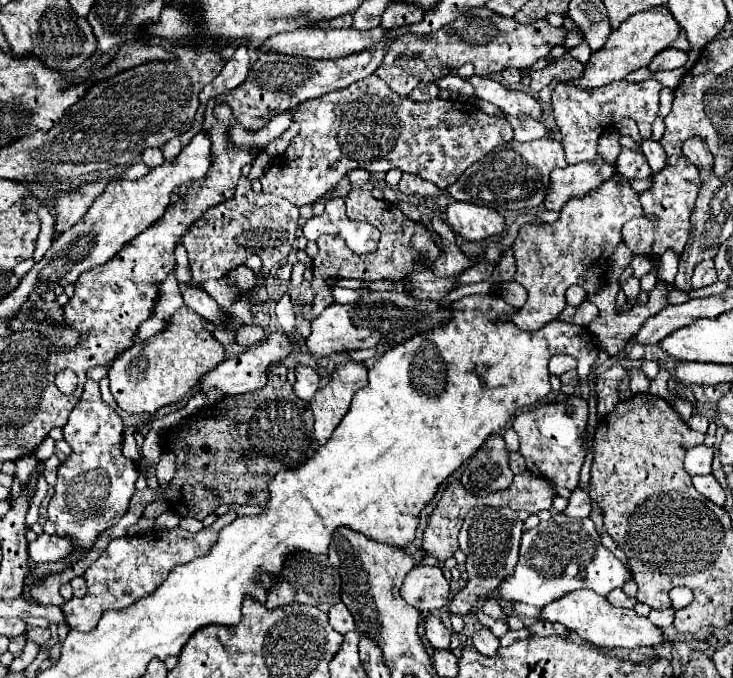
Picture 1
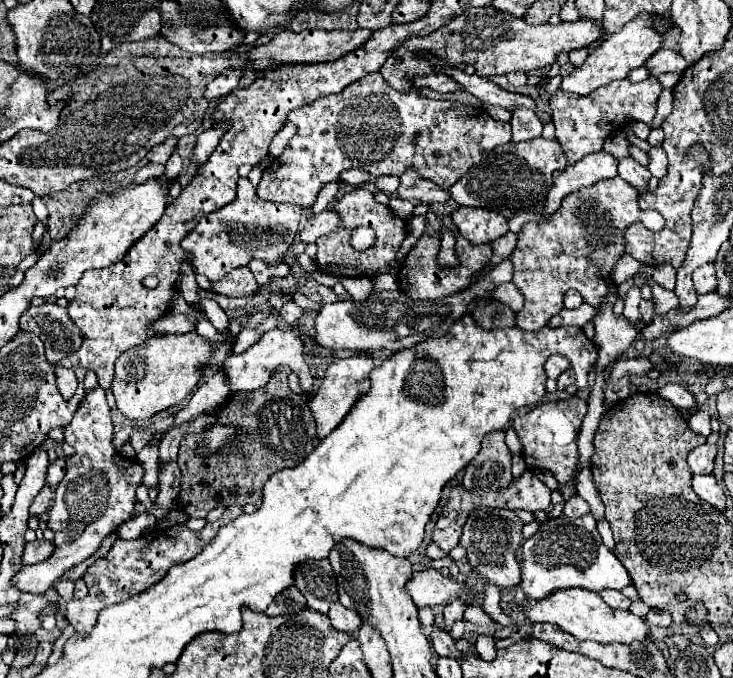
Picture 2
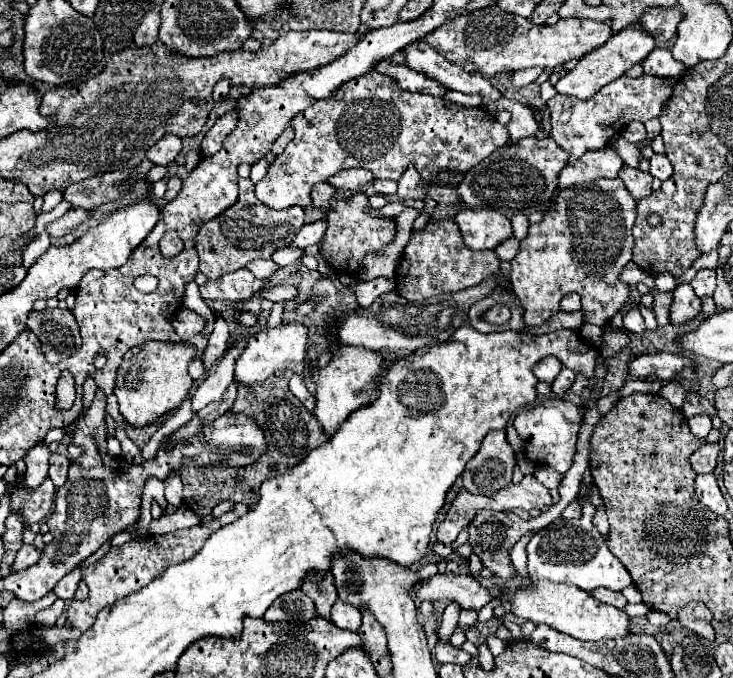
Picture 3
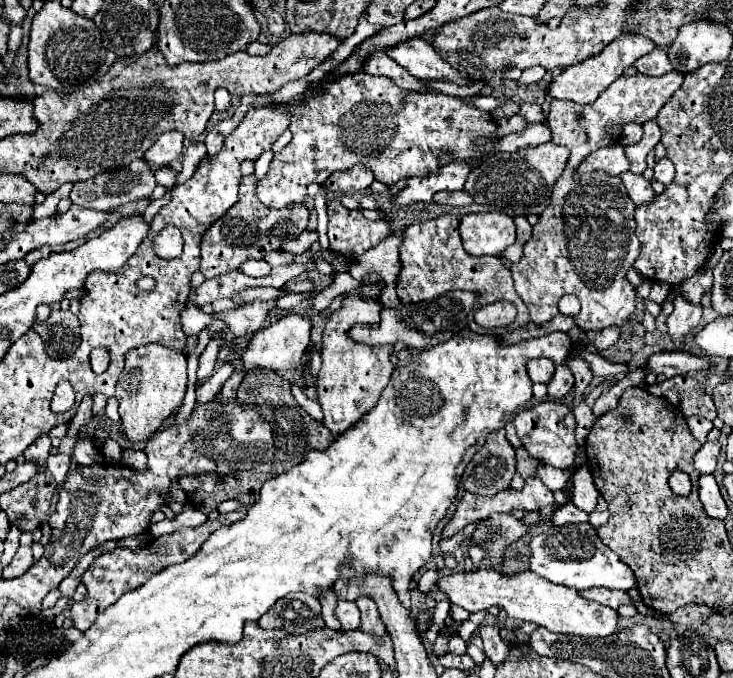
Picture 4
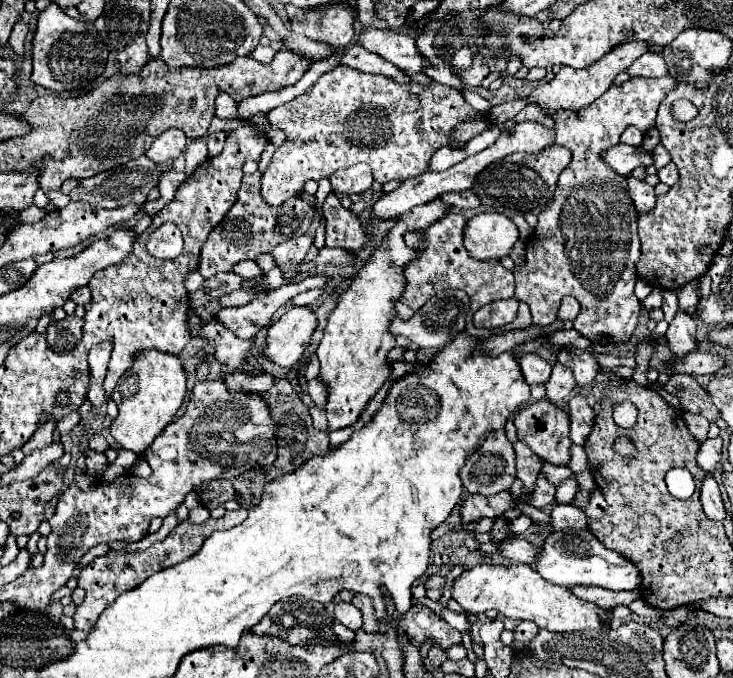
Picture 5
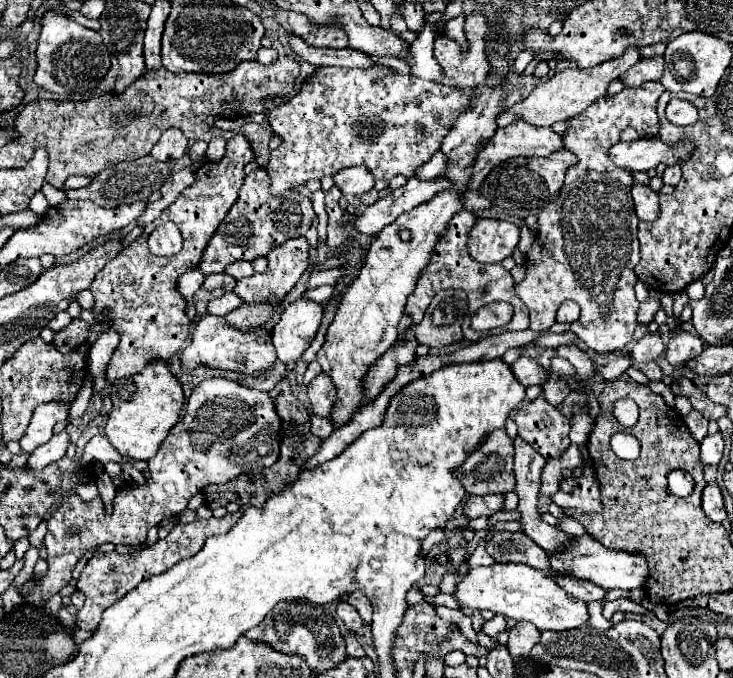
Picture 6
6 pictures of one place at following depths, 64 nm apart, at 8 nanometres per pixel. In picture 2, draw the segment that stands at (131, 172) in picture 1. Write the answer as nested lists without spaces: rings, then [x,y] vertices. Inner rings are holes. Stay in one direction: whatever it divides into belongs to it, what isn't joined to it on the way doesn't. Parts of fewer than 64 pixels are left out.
[[[148,164],[142,170],[138,170],[136,180],[138,182],[146,182],[146,178],[156,178],[160,174],[164,174],[164,166],[160,166],[160,164]]]

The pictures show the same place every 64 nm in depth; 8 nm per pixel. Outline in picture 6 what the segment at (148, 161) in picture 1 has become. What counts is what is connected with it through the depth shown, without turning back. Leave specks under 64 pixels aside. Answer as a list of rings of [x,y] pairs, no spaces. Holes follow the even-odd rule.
[[[168,128],[162,134],[162,138],[154,144],[150,156],[156,158],[156,162],[170,162],[182,158],[186,150],[188,150],[188,138],[180,130]]]

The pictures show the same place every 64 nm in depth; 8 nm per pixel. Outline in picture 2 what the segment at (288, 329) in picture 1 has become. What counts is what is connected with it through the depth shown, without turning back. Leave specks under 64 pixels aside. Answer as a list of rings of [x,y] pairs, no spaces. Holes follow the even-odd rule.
[[[288,300],[288,302],[284,302],[284,308],[282,308],[282,312],[280,312],[280,320],[284,320],[284,322],[290,324],[290,326],[296,326],[298,318],[300,318],[304,312],[306,312],[304,308],[300,308],[298,304],[294,304],[292,300]]]

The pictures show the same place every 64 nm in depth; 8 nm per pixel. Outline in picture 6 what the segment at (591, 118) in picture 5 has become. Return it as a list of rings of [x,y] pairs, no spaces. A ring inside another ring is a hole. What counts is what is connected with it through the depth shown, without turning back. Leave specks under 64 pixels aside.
[[[646,82],[640,88],[624,88],[616,96],[602,96],[582,114],[568,120],[570,130],[562,136],[564,148],[580,160],[566,172],[560,190],[562,202],[550,206],[552,212],[538,216],[540,232],[526,258],[526,278],[516,286],[516,294],[530,310],[530,330],[546,332],[556,320],[556,310],[564,300],[580,304],[582,314],[570,326],[590,350],[598,354],[622,350],[632,342],[636,330],[638,300],[634,296],[634,266],[640,260],[638,218],[632,206],[632,170],[620,170],[610,162],[609,149],[619,142],[620,130],[634,128],[640,138],[656,137],[660,130],[656,106],[664,86]]]

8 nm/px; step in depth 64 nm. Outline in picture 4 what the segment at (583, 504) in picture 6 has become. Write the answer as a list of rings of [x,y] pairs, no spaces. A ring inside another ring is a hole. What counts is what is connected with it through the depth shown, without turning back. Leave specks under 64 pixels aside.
[[[600,496],[598,498],[598,504],[596,504],[596,510],[594,512],[590,512],[590,524],[596,528],[596,526],[602,526],[606,520],[608,520],[608,504],[606,504],[606,500]]]

